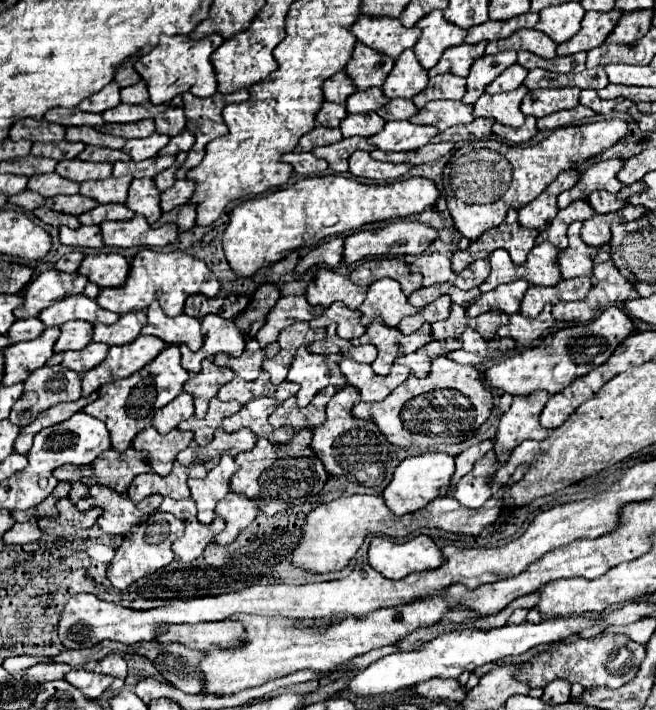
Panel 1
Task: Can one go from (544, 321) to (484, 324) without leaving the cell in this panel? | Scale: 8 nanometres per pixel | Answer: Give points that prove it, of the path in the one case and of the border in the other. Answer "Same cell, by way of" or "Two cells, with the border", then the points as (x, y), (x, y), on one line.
Two cells, with the border (498, 336), (497, 330), (501, 326), (509, 324), (510, 315)

